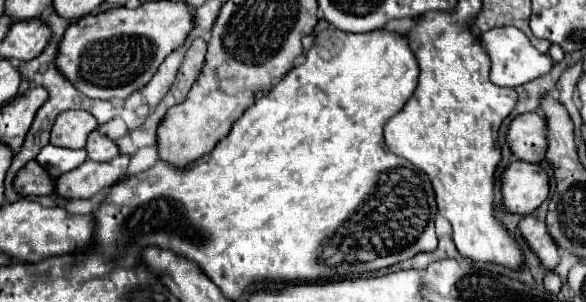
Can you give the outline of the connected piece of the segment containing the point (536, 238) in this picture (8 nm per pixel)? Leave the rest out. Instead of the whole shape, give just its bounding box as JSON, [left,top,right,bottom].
[520,216,560,270]

